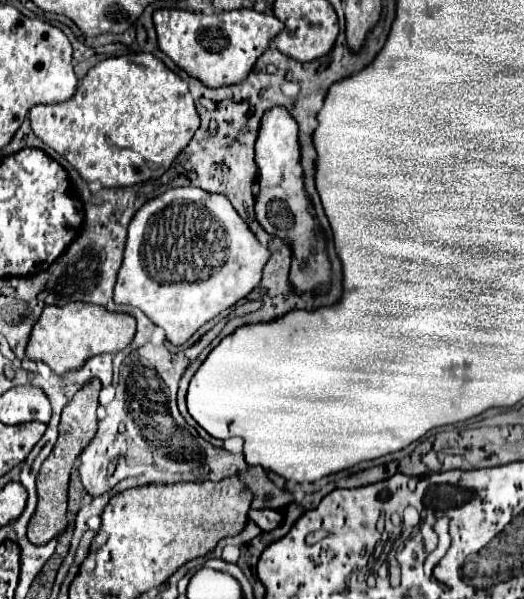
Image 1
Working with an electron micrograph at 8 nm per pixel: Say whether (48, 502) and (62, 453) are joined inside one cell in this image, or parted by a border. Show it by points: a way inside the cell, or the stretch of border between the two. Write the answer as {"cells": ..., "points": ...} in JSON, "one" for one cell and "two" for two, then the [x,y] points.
{"cells":"one","points":[[61,479]]}

